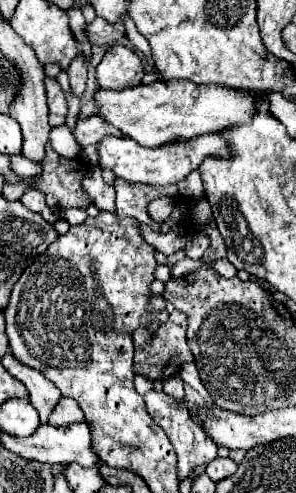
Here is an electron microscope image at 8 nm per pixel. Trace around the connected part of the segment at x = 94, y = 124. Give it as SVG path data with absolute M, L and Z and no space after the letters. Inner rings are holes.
M88 116L88 118L80 118L80 122L76 122L74 126L74 138L80 146L88 146L88 144L96 144L102 136L112 134L112 136L122 136L120 130L116 130L114 126L106 124L100 116Z

